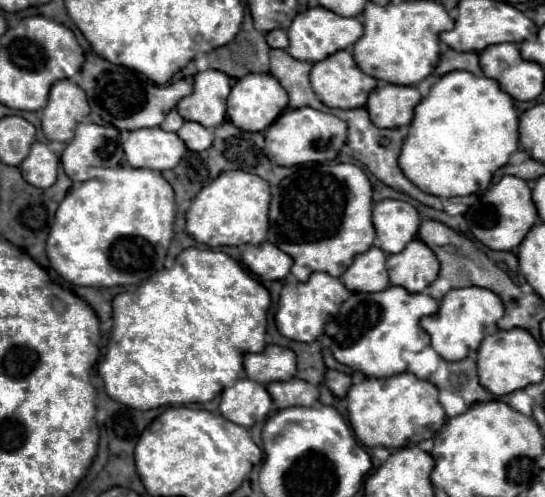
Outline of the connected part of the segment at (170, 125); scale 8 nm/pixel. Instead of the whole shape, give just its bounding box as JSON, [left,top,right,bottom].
[160,110,184,132]

